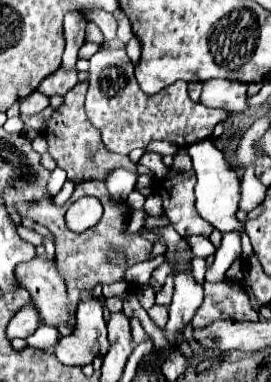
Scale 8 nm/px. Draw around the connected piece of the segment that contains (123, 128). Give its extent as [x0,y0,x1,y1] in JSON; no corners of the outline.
[86,48,230,156]

